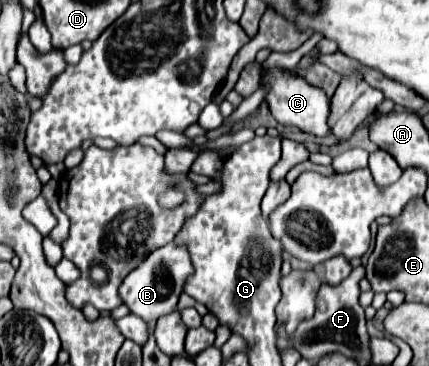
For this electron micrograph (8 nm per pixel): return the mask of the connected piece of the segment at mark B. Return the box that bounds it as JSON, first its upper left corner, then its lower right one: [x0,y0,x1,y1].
[119,241,193,323]

